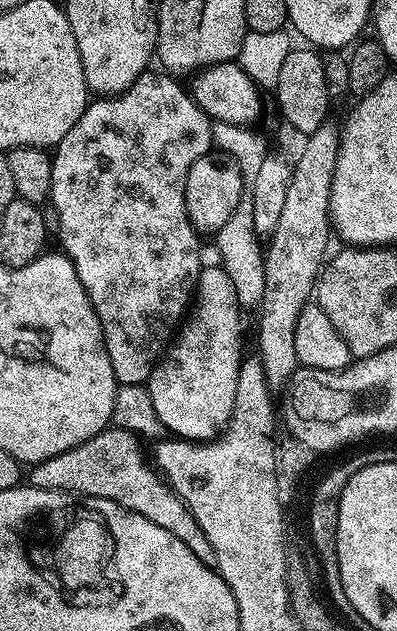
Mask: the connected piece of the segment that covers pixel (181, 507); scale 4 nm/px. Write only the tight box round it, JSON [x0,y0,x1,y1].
[31,426,215,566]

